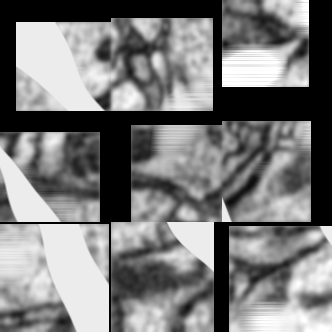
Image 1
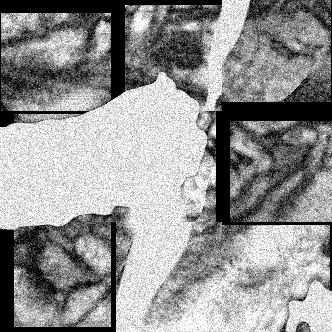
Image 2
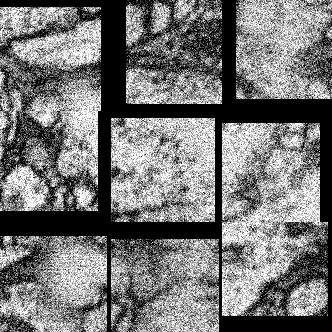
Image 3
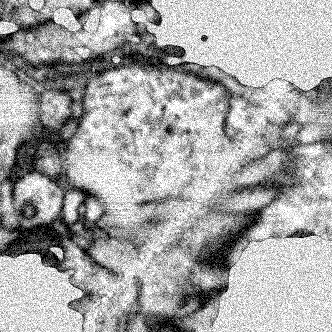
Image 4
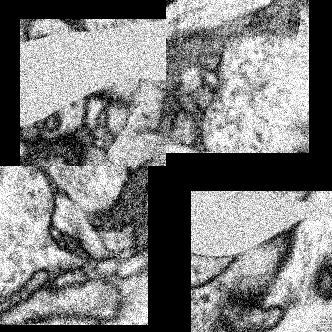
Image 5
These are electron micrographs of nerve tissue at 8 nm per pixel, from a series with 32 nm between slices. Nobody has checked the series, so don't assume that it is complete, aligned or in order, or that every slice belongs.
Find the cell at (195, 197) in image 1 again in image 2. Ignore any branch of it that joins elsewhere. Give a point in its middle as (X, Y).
(252, 75)

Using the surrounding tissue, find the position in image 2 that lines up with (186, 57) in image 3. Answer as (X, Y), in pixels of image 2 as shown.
(151, 69)

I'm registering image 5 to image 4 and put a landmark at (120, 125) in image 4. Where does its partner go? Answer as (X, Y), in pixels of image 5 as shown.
(258, 97)

